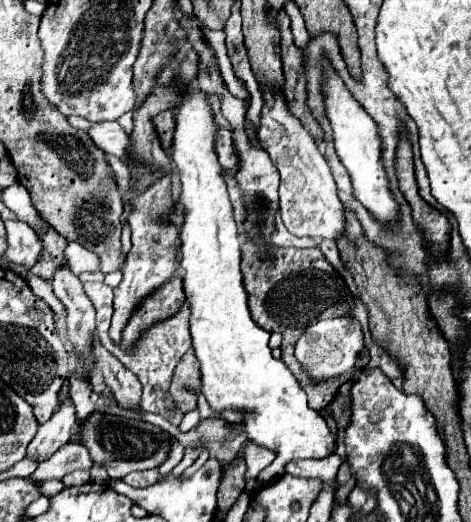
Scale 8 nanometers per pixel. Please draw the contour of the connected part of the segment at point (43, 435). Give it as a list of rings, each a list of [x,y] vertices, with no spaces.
[[[67,399],[57,407],[53,417],[39,427],[35,439],[27,447],[27,457],[37,457],[37,461],[49,459],[69,441],[73,427],[75,427],[75,407]]]

